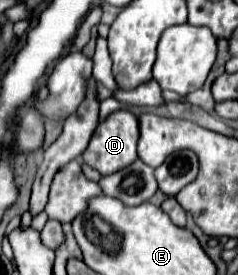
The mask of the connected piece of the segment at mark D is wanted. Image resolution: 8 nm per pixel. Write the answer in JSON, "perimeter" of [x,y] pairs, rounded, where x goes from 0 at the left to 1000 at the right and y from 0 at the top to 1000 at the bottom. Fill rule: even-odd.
{"perimeter":[[[546,400],[454,415],[387,487],[345,589],[403,611],[429,640],[479,633],[563,589],[580,516],[580,429]]]}

